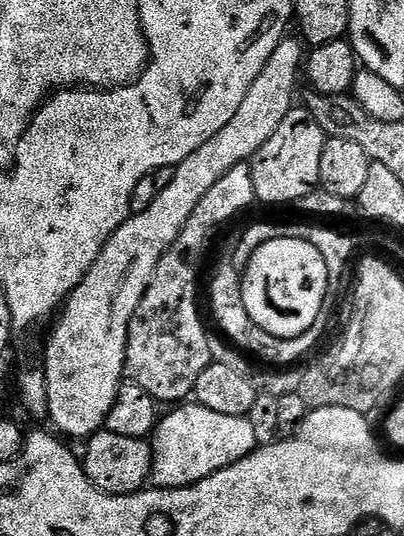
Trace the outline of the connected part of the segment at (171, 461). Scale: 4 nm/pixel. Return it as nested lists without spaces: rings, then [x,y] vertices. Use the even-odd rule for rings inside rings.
[[[183,402],[156,423],[149,437],[151,452],[150,483],[157,488],[188,488],[209,478],[217,470],[256,451],[253,426],[246,416],[217,414],[194,402]]]

